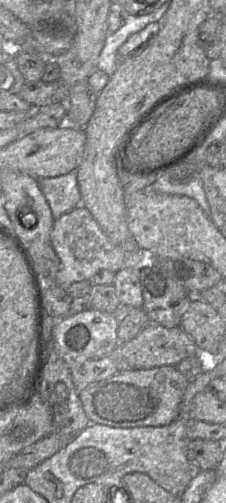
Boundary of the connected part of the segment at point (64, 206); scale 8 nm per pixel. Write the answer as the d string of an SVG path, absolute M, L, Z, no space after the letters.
M76 171L56 177L38 178L39 187L52 211L54 220L81 206L82 197Z

